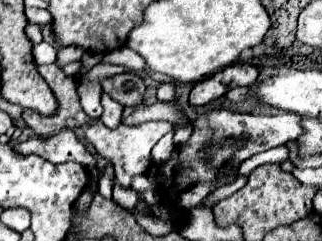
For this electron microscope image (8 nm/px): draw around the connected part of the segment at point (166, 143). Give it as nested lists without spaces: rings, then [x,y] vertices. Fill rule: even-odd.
[[[174,129],[163,136],[153,147],[151,157],[155,163],[162,165],[170,159],[172,152],[176,148],[173,142],[173,134]]]

